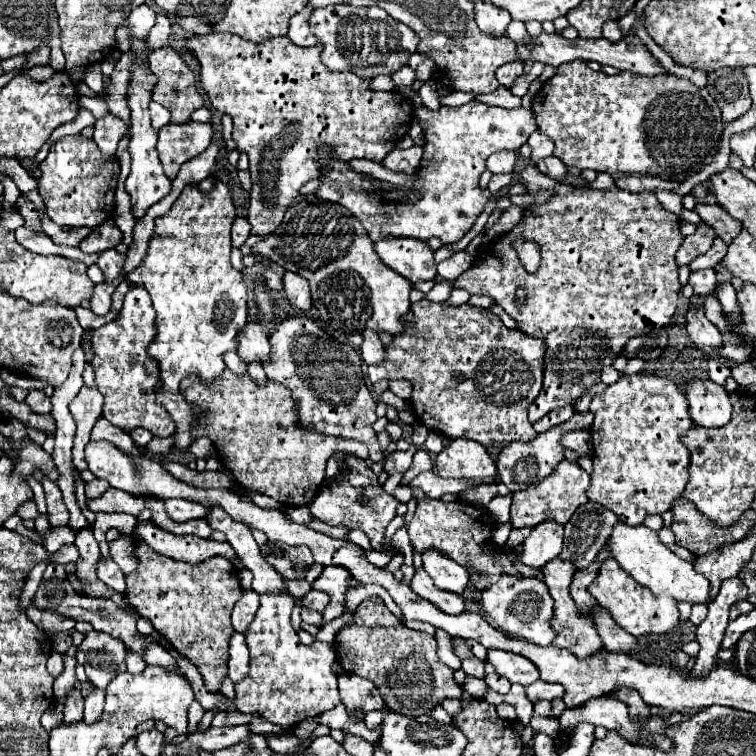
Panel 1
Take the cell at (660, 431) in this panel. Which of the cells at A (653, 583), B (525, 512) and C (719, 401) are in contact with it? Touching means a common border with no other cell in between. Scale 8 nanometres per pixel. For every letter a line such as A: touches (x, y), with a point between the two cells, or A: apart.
A: touches (630, 525)
B: touches (587, 488)
C: touches (687, 404)

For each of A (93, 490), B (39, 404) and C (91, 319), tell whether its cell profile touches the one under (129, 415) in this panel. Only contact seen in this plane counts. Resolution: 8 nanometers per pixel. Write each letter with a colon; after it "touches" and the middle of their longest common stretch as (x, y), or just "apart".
A: apart
B: apart
C: touches (105, 324)

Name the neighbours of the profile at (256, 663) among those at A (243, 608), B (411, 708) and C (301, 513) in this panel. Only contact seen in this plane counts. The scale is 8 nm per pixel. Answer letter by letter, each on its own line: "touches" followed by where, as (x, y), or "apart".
A: touches (254, 615)
B: touches (335, 652)
C: apart

